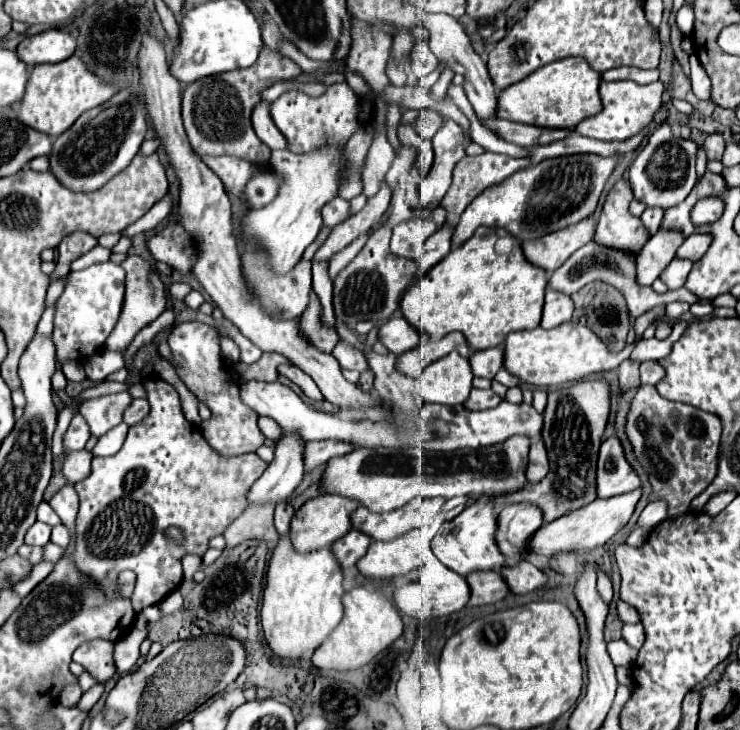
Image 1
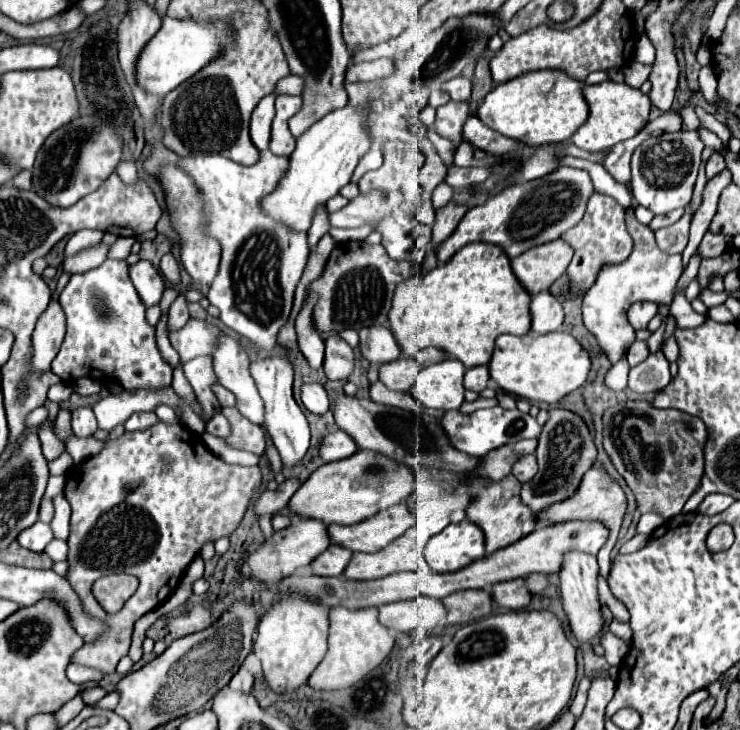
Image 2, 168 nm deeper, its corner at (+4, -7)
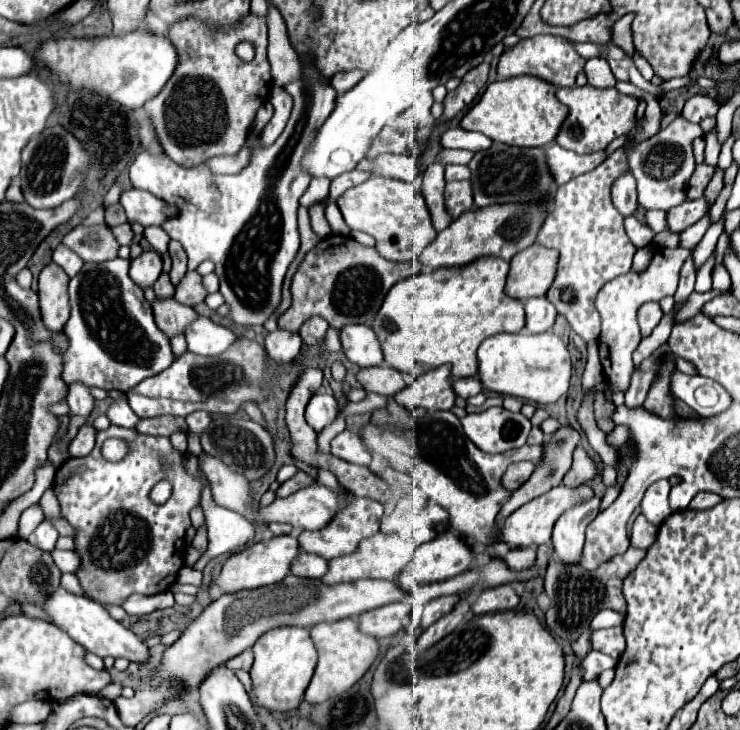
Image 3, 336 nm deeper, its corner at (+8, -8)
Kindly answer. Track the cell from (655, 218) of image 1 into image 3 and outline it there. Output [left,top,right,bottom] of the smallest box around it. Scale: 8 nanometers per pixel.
[667,199,709,233]

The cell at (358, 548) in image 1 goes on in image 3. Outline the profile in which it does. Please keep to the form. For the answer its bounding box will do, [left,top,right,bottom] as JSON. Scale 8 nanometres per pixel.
[291,551,329,579]

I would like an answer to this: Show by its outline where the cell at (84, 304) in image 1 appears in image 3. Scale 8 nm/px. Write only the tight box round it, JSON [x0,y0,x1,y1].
[63,259,173,393]

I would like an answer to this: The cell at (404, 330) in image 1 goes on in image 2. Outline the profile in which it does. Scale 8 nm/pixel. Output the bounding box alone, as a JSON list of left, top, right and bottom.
[359,326,401,364]

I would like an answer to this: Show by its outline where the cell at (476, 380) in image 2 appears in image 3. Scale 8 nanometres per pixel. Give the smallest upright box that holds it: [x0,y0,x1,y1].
[453,377,483,397]

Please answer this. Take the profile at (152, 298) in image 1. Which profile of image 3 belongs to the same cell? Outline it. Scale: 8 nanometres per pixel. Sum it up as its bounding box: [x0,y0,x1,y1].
[129,251,161,289]

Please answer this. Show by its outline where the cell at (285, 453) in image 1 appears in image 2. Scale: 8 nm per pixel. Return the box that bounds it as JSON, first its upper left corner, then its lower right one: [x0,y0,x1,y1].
[251,356,309,466]

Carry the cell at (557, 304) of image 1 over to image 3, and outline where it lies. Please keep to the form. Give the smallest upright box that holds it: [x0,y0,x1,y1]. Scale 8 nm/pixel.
[525,297,557,333]

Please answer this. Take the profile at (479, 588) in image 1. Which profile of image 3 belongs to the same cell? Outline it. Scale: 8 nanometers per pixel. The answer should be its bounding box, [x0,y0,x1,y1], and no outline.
[423,595,461,629]

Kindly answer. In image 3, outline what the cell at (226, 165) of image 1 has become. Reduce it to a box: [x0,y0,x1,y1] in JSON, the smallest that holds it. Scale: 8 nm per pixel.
[129,55,339,327]

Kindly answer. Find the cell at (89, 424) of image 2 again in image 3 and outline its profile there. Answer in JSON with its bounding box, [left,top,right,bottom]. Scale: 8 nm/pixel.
[67,383,95,419]

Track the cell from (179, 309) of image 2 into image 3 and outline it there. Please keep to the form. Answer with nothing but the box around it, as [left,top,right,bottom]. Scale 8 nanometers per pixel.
[175,271,207,305]

